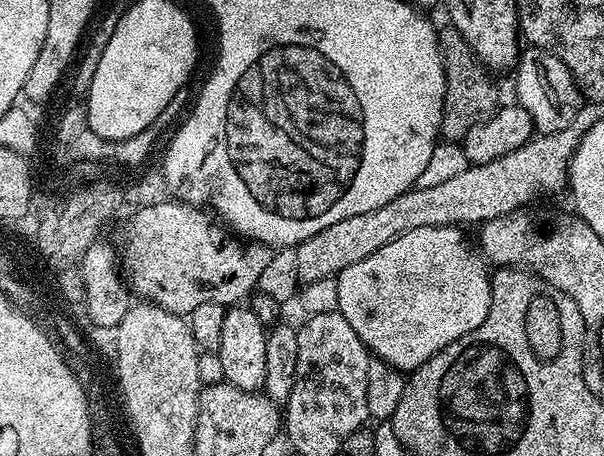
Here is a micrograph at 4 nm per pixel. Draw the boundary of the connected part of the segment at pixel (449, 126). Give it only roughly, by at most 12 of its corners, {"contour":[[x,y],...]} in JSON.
{"contour":[[451,26],[436,34],[446,78],[440,134],[463,141],[502,99]]}

